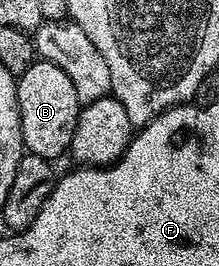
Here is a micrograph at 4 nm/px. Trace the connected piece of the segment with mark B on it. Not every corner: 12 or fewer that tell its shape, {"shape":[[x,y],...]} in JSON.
{"shape":[[59,65],[16,76],[24,150],[73,146],[82,103]]}

